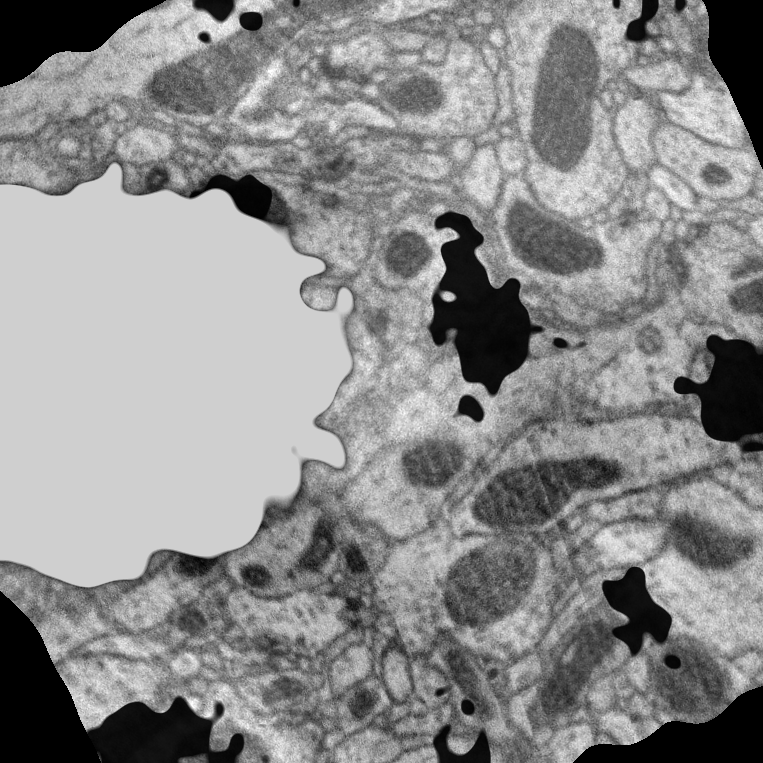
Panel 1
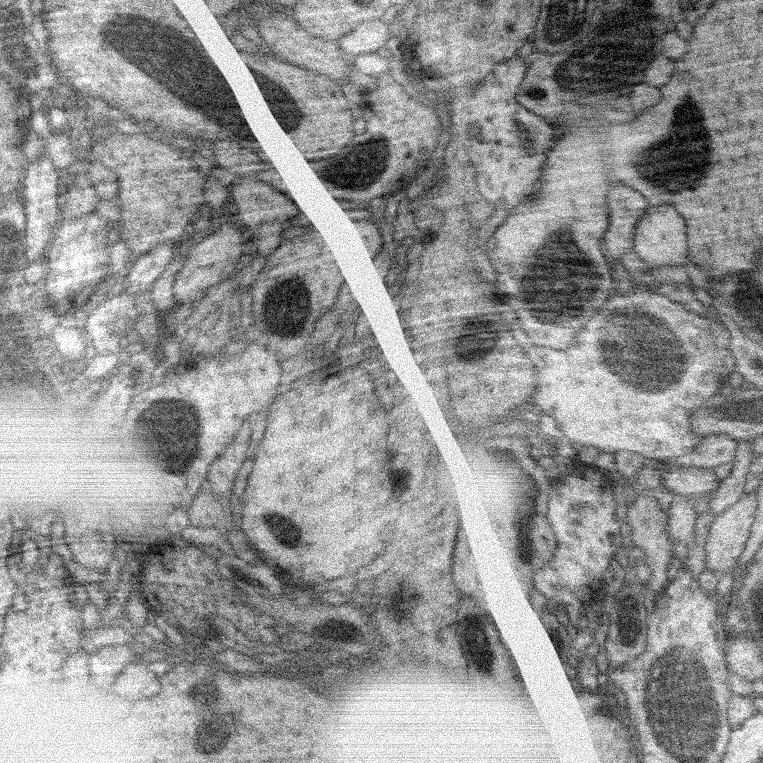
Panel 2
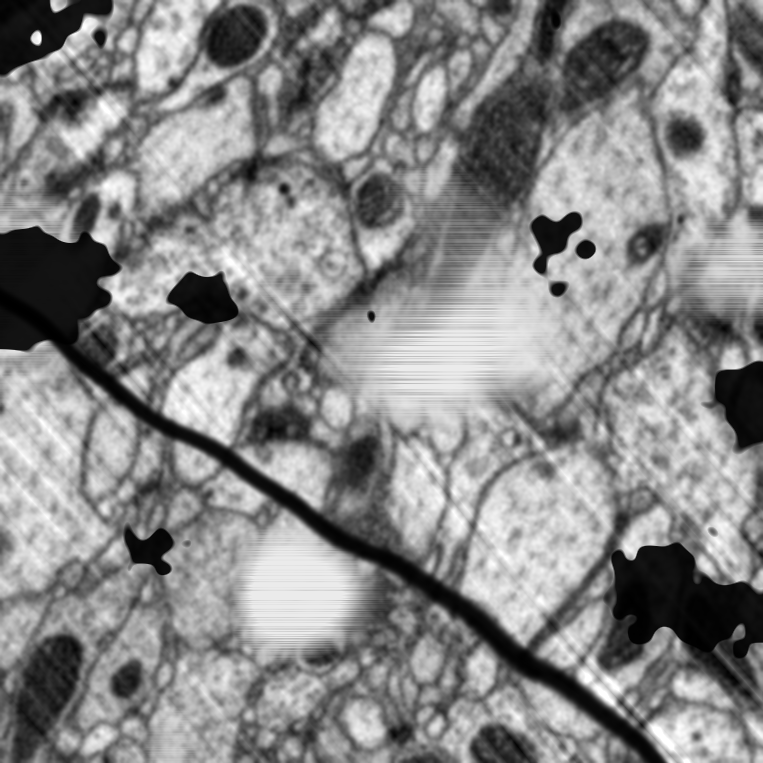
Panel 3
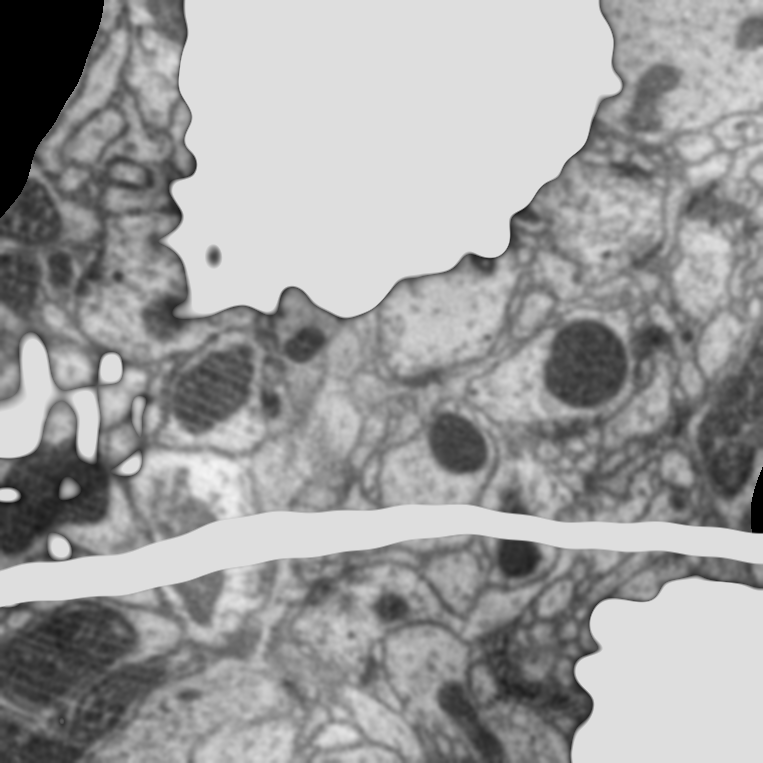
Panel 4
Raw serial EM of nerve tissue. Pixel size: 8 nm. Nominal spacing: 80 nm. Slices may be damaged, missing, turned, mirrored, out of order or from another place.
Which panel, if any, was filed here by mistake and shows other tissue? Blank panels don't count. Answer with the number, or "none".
3

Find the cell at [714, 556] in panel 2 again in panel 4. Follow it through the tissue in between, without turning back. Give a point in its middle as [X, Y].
[81, 146]

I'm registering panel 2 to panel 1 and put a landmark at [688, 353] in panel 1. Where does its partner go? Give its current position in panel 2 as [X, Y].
[505, 105]

